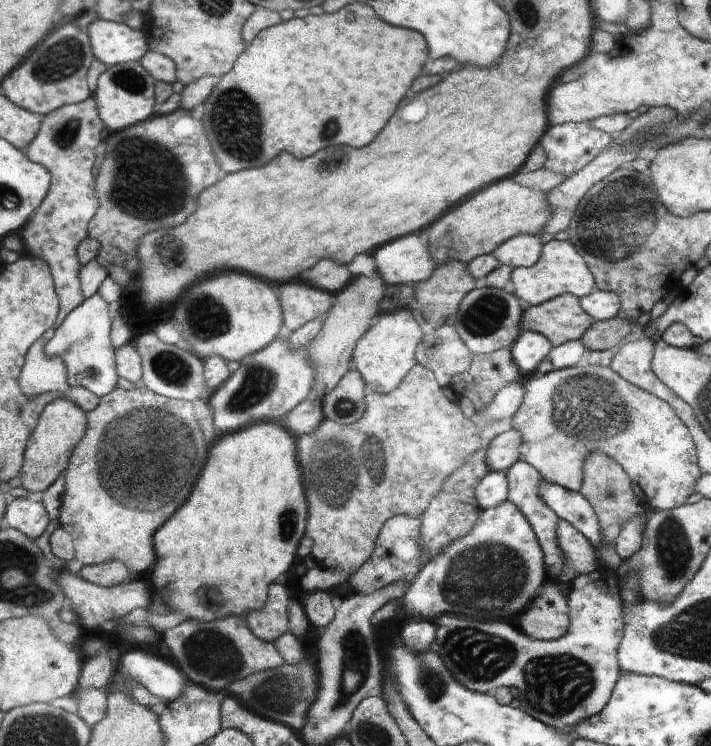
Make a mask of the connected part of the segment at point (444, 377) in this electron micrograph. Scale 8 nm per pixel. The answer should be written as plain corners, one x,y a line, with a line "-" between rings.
447,323
438,330
427,330
416,349
416,361
435,373
440,384
450,387
454,378
468,370
475,355
462,342
453,325

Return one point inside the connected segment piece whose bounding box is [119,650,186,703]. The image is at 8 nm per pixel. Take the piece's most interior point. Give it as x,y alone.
162,678

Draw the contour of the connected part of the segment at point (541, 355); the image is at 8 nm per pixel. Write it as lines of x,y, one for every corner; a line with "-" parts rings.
523,331
510,349
514,364
522,372
534,372
548,356
552,344
546,336
532,331

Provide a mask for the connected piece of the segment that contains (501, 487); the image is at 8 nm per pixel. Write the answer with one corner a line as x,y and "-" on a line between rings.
489,471
476,486
476,498
483,510
496,508
510,495
510,482
503,472

